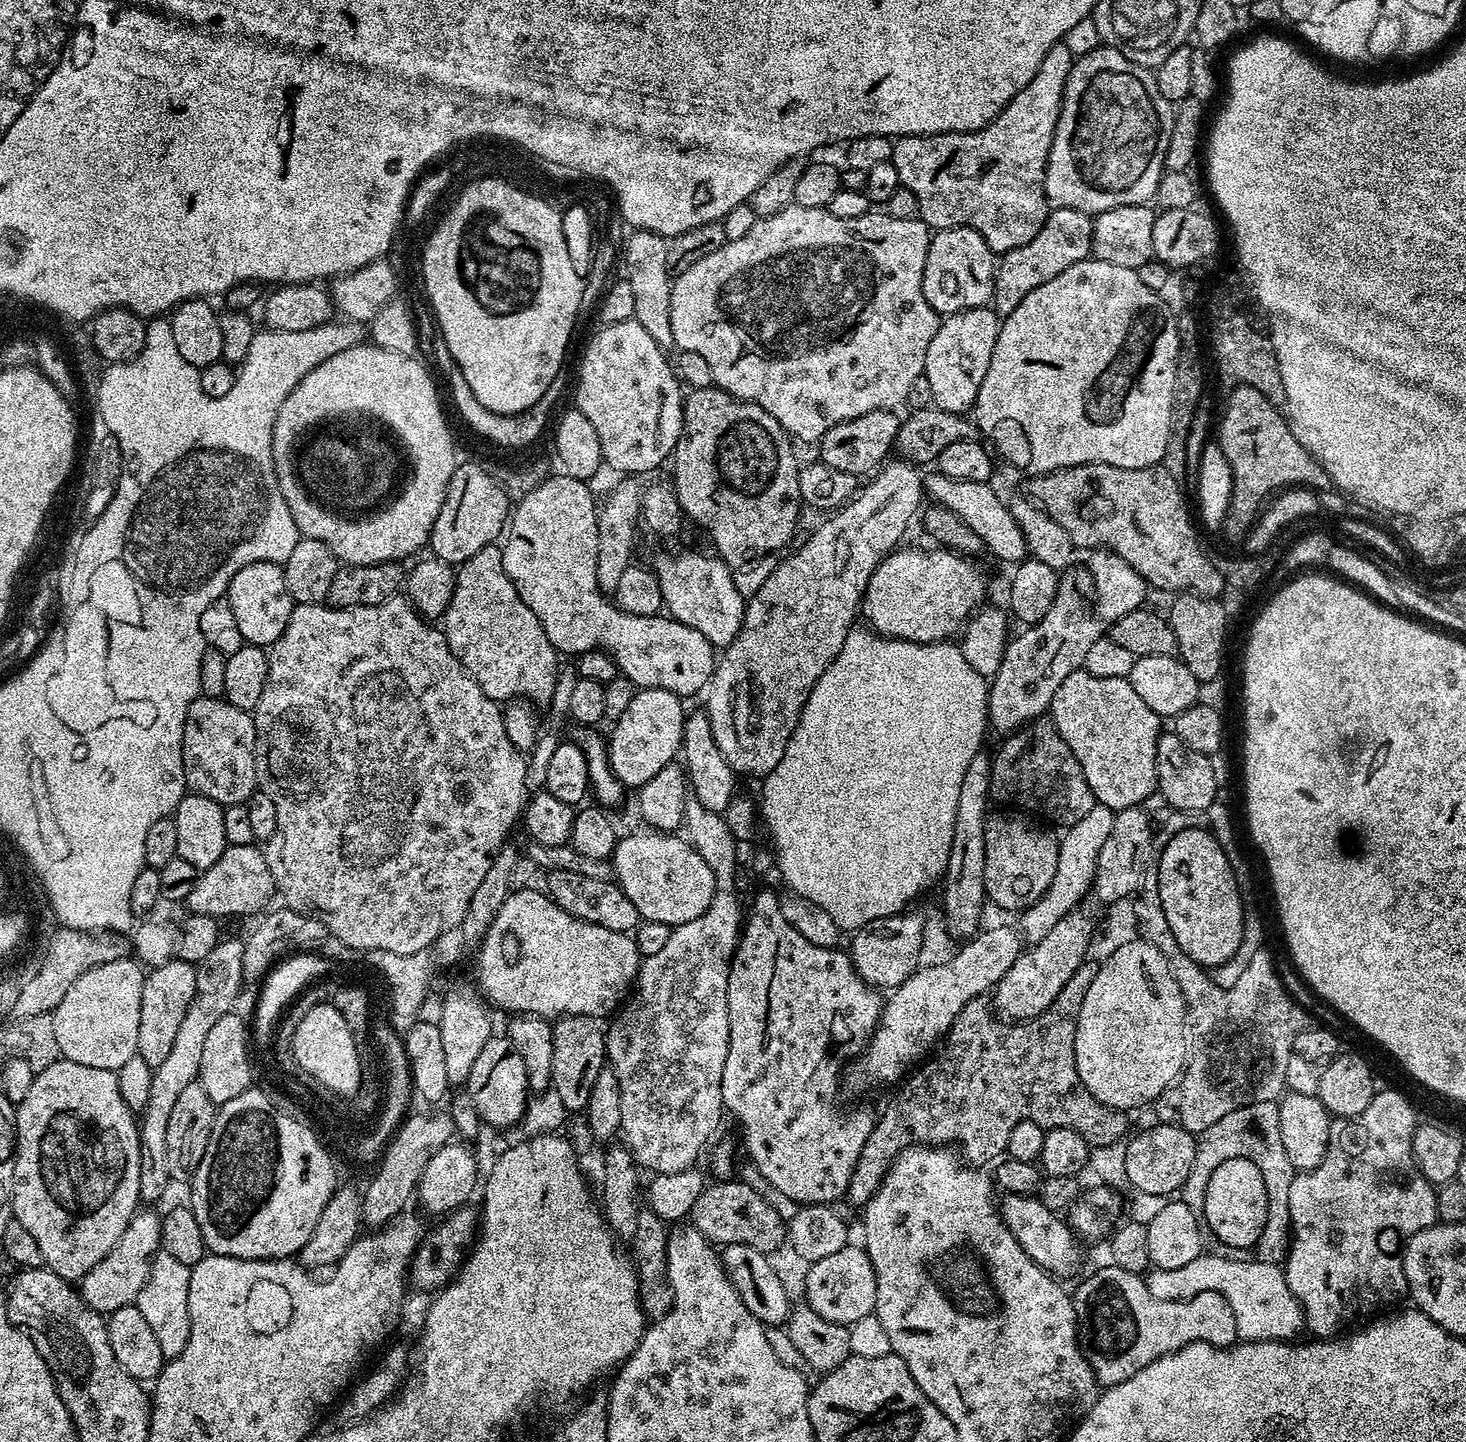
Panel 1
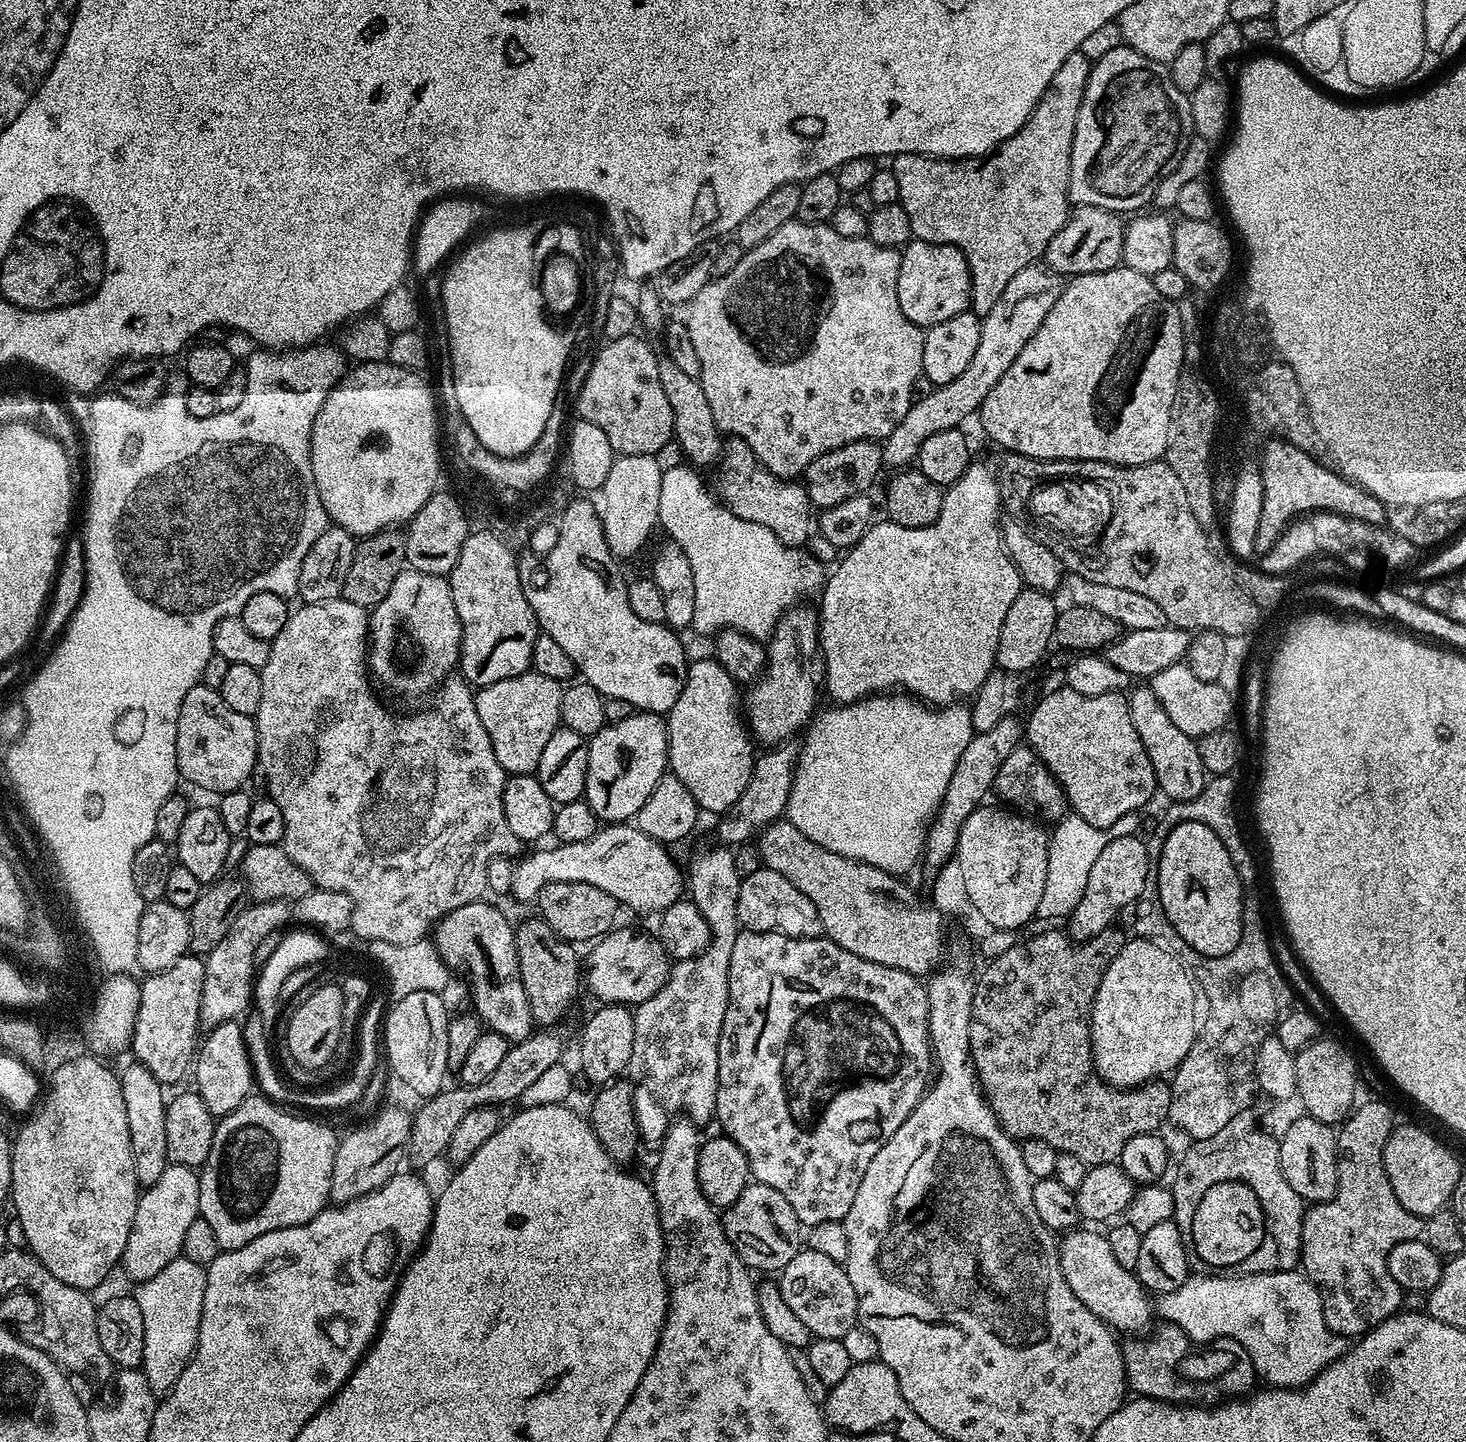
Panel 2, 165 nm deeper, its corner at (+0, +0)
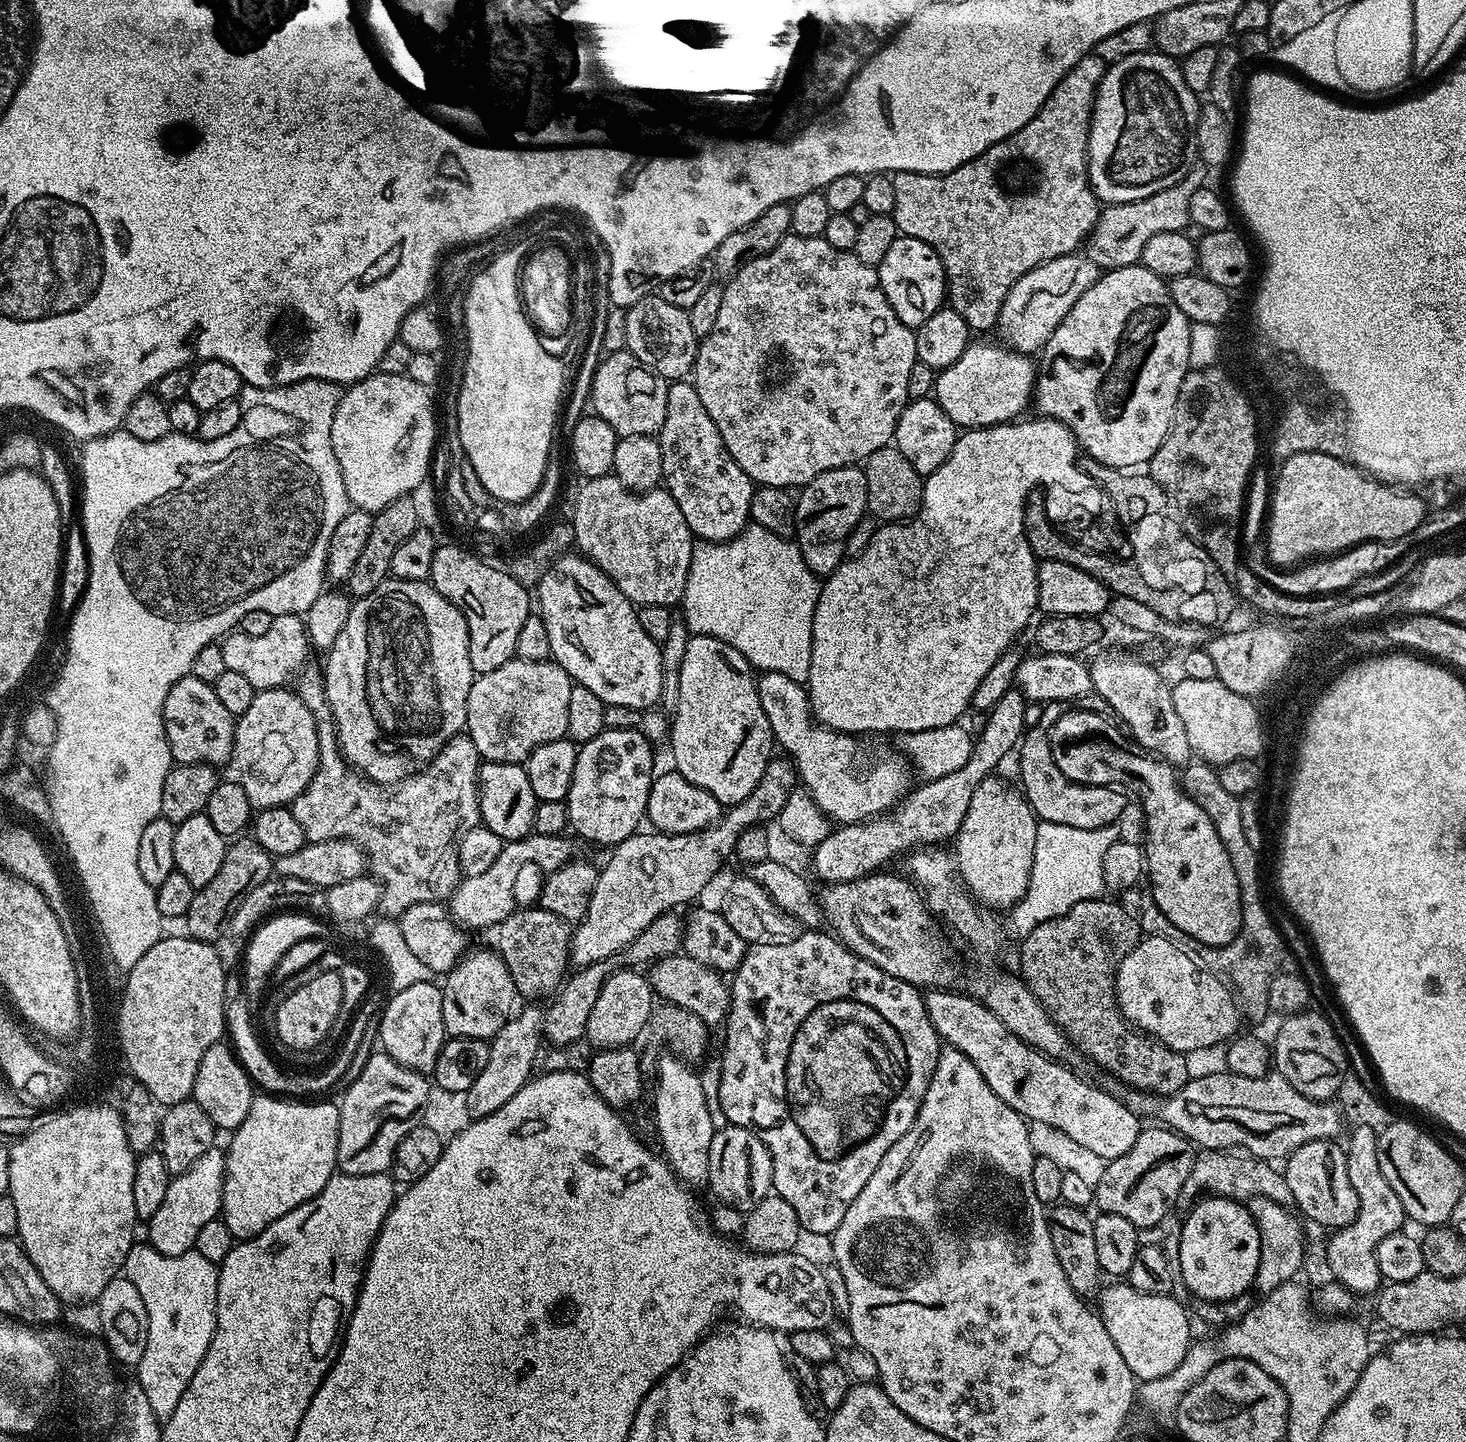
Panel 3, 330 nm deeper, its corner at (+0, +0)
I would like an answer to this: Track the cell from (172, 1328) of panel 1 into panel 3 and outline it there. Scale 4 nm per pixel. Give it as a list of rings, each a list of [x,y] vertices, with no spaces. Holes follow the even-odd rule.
[[[147,1242],[133,1243],[130,1254],[126,1254],[126,1262],[122,1269],[123,1279],[134,1282],[138,1294],[142,1294],[142,1303],[146,1306],[148,1319],[148,1337],[146,1350],[142,1353],[140,1363],[135,1365],[135,1379],[142,1386],[146,1399],[150,1402],[150,1410],[154,1410],[156,1419],[163,1422],[174,1414],[178,1400],[186,1394],[186,1386],[190,1386],[190,1378],[198,1370],[202,1358],[206,1358],[206,1350],[216,1333],[216,1299],[218,1298],[219,1267],[202,1258],[202,1254],[190,1251],[177,1256],[167,1256],[154,1250]]]

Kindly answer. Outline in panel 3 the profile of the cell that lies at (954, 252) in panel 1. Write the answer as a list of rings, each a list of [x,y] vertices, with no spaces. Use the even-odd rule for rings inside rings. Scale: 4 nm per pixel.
[[[897,235],[886,258],[878,265],[880,285],[898,318],[910,329],[918,329],[926,318],[945,307],[948,275],[944,273],[942,258],[926,242],[918,238]]]

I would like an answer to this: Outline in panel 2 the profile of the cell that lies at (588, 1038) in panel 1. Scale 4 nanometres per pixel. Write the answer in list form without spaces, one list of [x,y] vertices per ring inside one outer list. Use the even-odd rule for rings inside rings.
[[[533,916],[521,925],[515,934],[515,949],[518,950],[519,973],[530,1001],[532,1019],[537,1025],[552,1026],[570,1010],[582,982],[582,962],[579,952],[569,941],[561,939],[550,926],[538,916]]]

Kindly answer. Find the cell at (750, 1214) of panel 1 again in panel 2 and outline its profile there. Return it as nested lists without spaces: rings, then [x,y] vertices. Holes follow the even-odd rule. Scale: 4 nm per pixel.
[[[749,1182],[742,1194],[738,1194],[738,1202],[723,1209],[722,1219],[730,1246],[734,1246],[742,1262],[757,1273],[783,1270],[802,1251],[802,1226],[790,1202],[786,1202],[774,1186]]]

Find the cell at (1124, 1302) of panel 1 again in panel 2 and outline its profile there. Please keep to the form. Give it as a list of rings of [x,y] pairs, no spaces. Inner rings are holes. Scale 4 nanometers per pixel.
[[[1167,1322],[1157,1323],[1143,1338],[1129,1340],[1122,1348],[1124,1373],[1129,1389],[1137,1397],[1181,1406],[1215,1406],[1243,1397],[1257,1387],[1250,1354],[1233,1340],[1225,1338],[1207,1346],[1194,1346],[1184,1331]]]

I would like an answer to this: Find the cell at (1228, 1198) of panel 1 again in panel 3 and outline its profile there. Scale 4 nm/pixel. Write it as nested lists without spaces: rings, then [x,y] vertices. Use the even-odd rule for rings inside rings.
[[[1209,1195],[1200,1198],[1187,1209],[1188,1217],[1180,1228],[1180,1249],[1175,1259],[1178,1261],[1178,1276],[1197,1296],[1197,1301],[1229,1302],[1243,1297],[1253,1287],[1255,1274],[1258,1272],[1260,1236],[1254,1218],[1239,1199],[1226,1196]]]

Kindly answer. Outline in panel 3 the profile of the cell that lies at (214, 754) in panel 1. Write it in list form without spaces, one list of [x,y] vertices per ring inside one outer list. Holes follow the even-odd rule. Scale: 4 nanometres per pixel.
[[[186,675],[176,683],[166,694],[166,702],[162,706],[162,718],[164,719],[164,733],[170,746],[170,754],[176,764],[210,764],[213,766],[227,765],[232,759],[232,747],[234,746],[234,736],[237,717],[222,706],[218,699],[215,687],[206,682],[198,682],[198,678]]]

